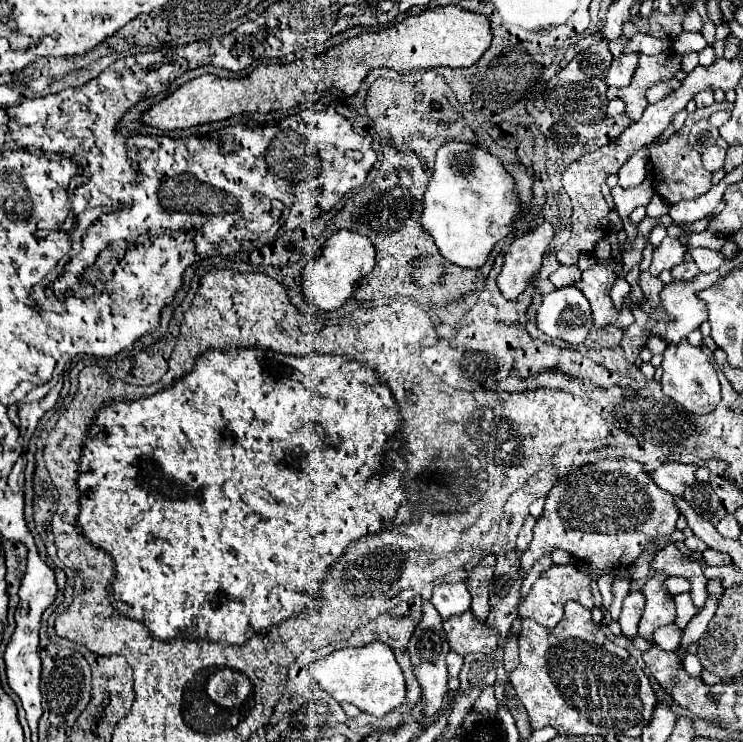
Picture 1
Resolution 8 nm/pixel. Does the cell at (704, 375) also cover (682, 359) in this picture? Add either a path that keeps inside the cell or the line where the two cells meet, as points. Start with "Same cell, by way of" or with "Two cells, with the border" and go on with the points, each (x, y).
Same cell, by way of (693, 368)

